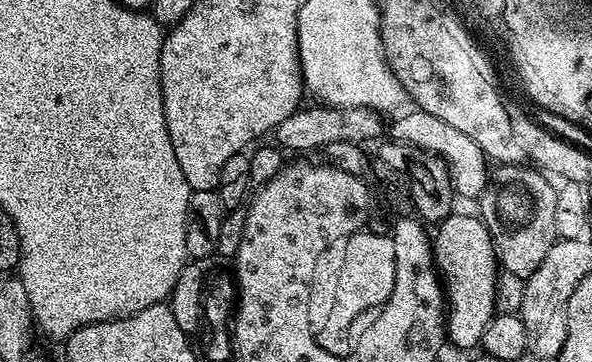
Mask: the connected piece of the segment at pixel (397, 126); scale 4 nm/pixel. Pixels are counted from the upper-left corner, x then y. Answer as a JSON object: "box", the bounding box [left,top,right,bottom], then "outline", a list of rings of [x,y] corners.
{"box":[390,109,490,200],"outline":[[[411,109],[405,115],[397,114],[396,120],[390,123],[391,138],[398,143],[408,143],[412,147],[417,147],[423,151],[428,151],[431,155],[437,155],[448,167],[448,172],[452,175],[452,189],[457,196],[464,199],[479,200],[480,194],[486,189],[488,176],[490,174],[490,160],[466,133],[454,129],[454,125],[446,125],[439,117],[434,117],[434,113],[426,113],[419,109]]]}

